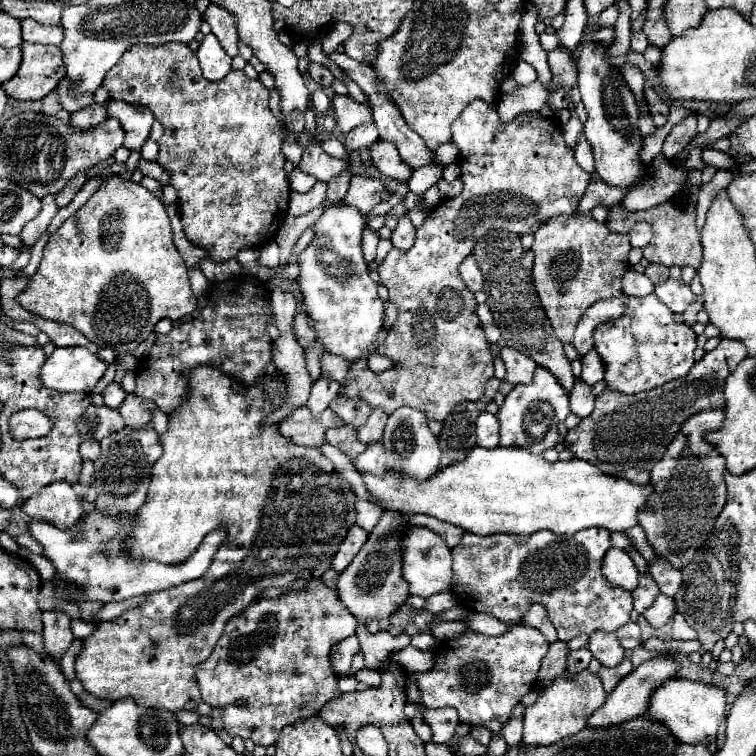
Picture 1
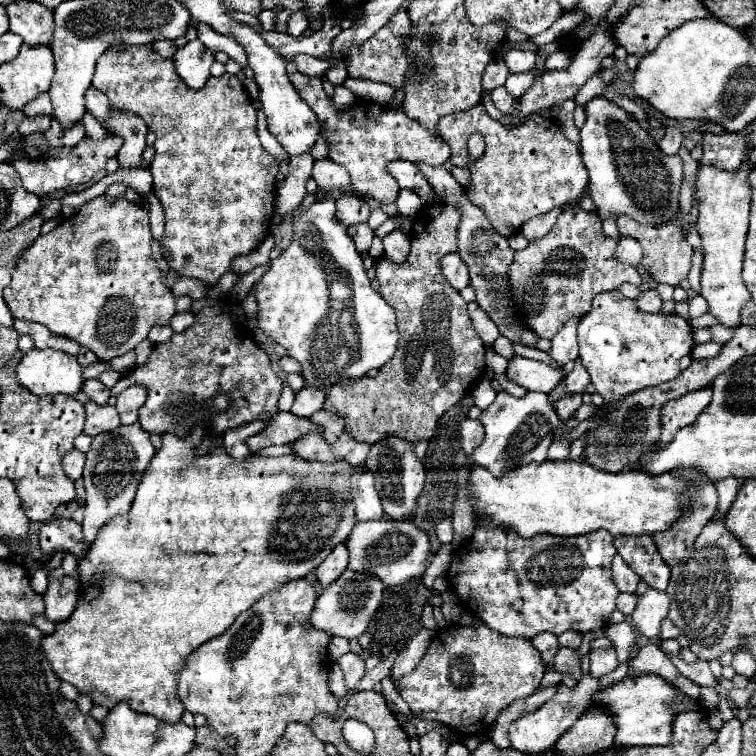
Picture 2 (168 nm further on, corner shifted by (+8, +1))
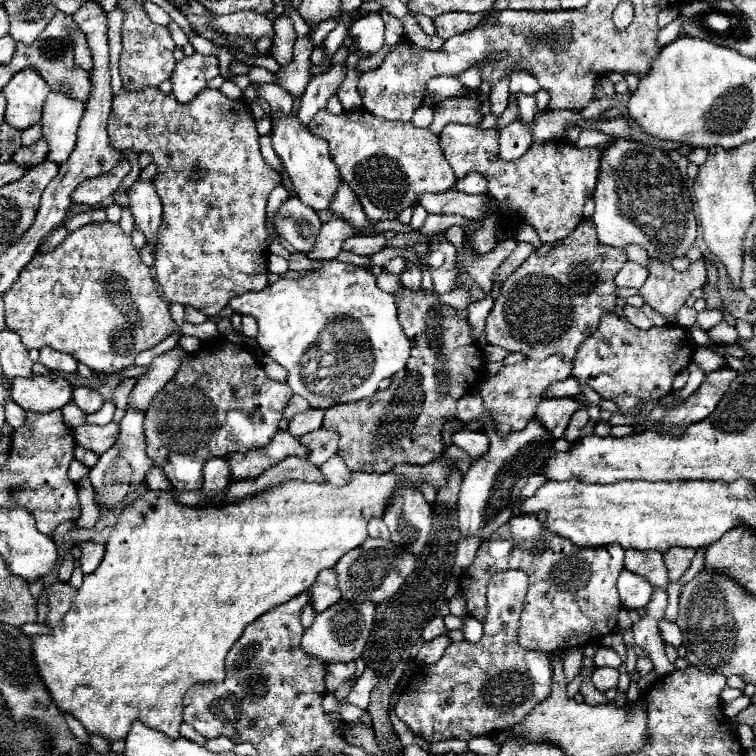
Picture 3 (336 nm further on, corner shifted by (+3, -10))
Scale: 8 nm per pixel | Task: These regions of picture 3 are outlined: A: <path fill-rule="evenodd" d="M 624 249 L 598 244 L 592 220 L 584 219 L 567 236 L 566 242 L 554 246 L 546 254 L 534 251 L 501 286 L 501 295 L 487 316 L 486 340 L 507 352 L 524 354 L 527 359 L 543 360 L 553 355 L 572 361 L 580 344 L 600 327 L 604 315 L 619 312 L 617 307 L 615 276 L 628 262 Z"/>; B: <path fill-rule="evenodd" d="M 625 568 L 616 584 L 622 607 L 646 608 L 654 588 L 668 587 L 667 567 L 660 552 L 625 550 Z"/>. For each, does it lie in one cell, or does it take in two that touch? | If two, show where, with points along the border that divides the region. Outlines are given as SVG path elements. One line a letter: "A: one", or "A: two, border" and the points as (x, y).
A: one
B: two, border (624, 569), (642, 575), (654, 587)

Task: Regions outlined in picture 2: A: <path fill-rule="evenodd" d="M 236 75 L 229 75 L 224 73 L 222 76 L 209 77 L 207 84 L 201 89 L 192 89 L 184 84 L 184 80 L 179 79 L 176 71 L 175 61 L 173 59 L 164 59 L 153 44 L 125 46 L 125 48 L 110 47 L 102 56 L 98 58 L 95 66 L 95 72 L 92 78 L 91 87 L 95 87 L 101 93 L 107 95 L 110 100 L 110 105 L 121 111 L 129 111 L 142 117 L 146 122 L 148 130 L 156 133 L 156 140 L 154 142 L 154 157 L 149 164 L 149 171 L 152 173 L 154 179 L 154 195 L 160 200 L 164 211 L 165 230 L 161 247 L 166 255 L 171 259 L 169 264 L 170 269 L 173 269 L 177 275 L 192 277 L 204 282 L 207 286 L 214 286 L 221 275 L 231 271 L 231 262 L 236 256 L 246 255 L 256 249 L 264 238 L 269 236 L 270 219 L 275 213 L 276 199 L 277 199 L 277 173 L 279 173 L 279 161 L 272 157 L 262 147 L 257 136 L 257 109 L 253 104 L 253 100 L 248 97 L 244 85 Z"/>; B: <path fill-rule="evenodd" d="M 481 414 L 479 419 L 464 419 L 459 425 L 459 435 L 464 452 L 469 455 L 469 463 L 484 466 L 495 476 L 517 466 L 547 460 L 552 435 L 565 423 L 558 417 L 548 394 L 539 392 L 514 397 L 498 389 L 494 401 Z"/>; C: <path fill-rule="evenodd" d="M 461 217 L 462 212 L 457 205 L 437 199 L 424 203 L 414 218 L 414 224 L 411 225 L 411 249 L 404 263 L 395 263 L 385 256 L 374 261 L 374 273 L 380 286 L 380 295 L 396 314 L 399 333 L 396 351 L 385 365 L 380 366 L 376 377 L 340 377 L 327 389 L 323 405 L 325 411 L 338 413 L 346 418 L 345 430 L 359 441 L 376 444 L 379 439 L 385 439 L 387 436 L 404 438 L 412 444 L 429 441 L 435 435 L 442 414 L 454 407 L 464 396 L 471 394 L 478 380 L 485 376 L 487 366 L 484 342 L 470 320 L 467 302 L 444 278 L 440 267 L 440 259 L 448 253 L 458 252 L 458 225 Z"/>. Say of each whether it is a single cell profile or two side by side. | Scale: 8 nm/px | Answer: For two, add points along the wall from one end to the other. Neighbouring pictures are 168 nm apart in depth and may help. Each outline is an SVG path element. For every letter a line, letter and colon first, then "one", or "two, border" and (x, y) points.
A: one
B: two, border (479, 419), (484, 429), (484, 435), (481, 443), (469, 456)
C: one

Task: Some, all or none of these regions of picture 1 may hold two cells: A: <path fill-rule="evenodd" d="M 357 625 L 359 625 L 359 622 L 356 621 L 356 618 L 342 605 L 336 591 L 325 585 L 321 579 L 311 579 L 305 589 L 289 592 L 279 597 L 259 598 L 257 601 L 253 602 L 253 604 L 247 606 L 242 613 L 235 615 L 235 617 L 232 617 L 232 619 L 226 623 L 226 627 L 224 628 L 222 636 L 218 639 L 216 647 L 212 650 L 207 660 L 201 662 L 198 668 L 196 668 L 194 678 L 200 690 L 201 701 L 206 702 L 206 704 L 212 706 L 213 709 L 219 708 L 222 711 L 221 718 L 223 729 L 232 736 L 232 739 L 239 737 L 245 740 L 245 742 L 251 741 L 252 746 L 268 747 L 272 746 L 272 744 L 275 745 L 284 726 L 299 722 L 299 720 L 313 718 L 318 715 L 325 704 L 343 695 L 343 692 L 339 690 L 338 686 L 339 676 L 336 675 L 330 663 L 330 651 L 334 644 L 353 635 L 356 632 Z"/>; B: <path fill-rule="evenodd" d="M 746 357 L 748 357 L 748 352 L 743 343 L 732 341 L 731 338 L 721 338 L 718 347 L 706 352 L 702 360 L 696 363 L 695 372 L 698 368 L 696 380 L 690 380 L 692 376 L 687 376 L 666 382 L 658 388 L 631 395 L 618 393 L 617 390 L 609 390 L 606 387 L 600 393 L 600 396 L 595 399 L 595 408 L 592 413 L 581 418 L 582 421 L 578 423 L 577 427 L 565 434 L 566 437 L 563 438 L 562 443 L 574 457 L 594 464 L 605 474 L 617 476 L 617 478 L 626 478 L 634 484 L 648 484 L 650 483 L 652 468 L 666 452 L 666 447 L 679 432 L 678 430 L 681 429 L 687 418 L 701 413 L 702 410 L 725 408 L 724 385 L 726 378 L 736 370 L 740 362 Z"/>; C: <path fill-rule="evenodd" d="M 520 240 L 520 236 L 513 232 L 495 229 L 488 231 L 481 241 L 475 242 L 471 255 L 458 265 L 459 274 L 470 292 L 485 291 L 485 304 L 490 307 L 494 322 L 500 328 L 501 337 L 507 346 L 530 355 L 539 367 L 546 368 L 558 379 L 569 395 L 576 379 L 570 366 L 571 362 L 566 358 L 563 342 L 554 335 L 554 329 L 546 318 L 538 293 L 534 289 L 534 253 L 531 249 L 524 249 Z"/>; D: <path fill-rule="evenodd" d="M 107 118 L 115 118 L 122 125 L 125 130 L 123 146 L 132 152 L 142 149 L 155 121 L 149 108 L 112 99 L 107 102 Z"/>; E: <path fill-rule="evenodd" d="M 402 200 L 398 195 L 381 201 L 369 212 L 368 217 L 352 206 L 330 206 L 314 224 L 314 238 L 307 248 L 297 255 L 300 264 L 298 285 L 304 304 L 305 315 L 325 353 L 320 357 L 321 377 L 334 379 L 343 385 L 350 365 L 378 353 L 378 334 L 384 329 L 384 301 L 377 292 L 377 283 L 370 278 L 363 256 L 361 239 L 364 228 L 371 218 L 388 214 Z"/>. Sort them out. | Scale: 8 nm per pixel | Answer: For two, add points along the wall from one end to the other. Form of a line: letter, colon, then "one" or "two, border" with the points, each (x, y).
A: one
B: one
C: two, border (472, 254), (484, 278), (483, 290)
D: one
E: two, border (325, 353), (339, 355), (350, 364)

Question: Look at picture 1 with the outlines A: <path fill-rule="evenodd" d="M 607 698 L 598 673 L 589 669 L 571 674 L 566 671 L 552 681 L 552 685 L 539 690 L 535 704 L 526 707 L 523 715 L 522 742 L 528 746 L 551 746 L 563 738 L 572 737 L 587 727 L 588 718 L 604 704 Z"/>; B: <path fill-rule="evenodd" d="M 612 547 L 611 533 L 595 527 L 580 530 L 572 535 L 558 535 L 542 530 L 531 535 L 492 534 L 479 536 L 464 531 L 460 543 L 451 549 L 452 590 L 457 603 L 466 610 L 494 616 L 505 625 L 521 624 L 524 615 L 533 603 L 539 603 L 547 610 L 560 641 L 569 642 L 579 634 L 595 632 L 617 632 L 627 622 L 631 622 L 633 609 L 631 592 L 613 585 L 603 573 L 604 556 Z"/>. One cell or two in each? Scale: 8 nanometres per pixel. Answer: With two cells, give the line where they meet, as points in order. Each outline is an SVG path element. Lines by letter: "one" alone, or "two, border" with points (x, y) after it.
A: one
B: one

